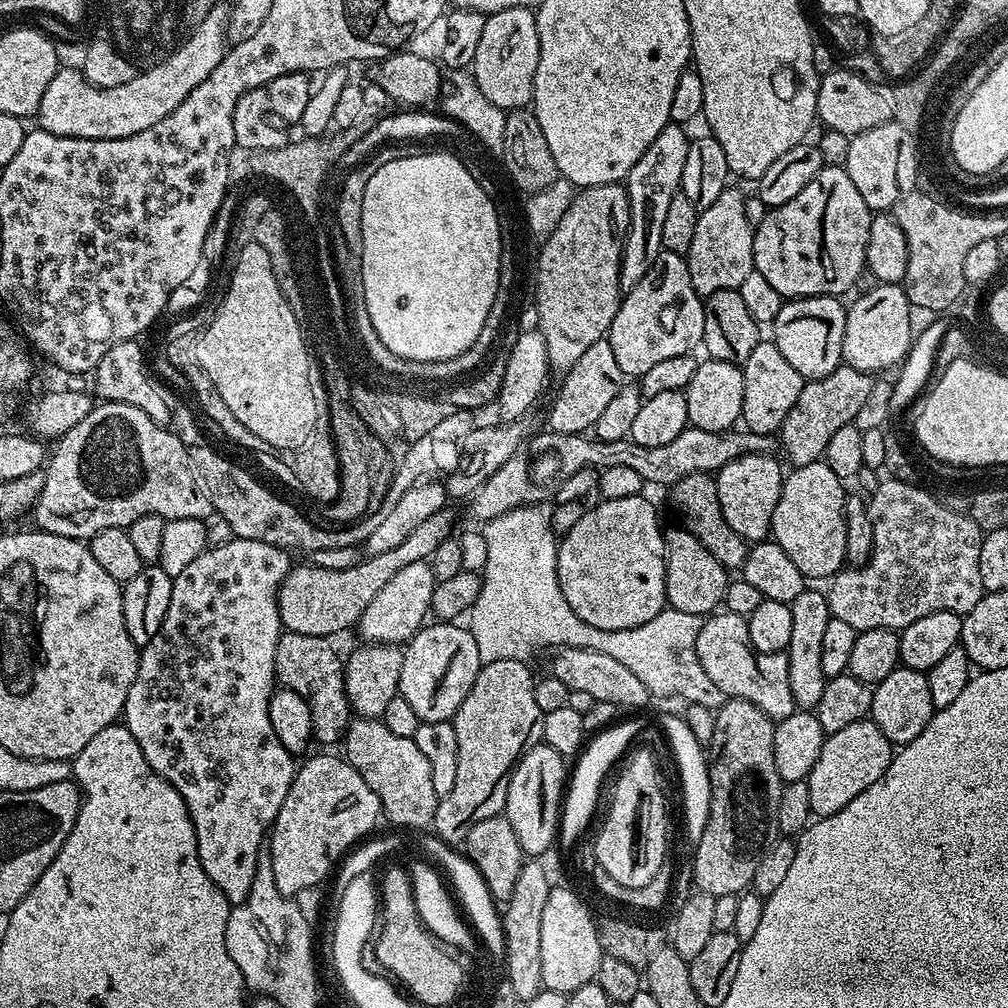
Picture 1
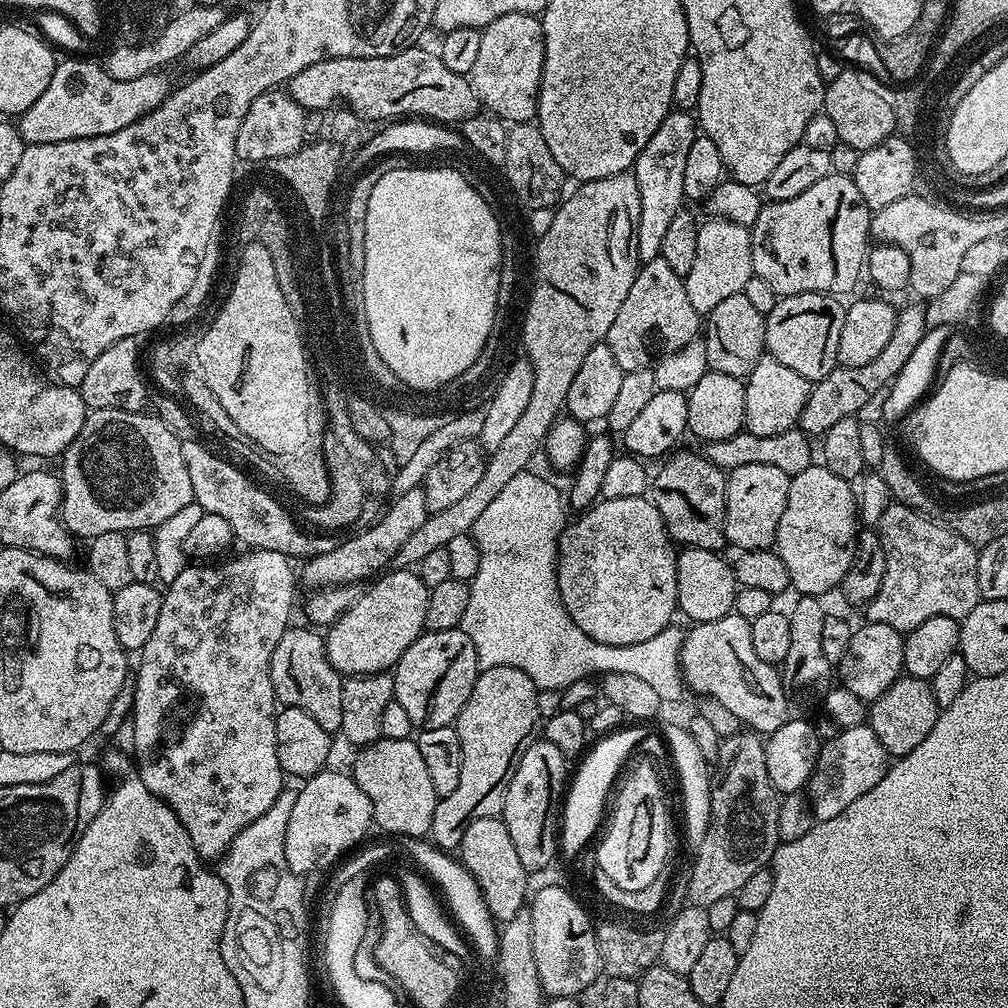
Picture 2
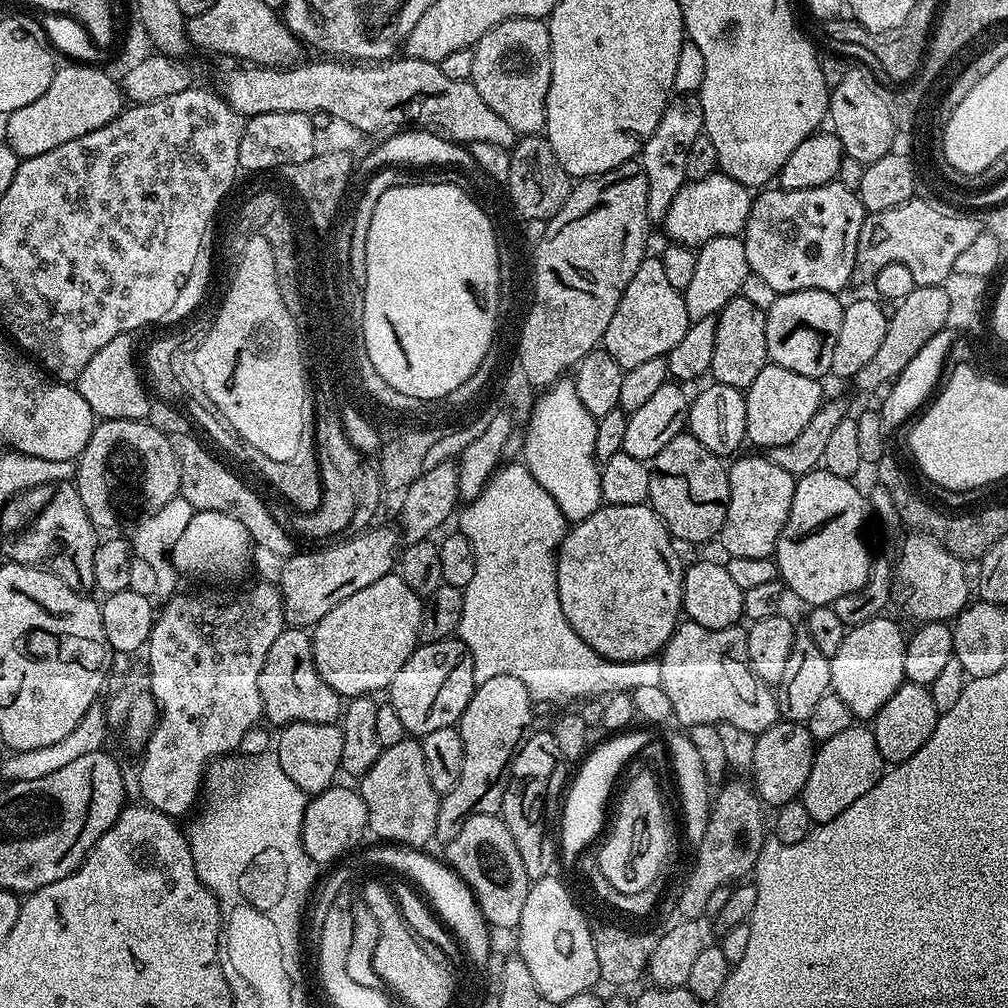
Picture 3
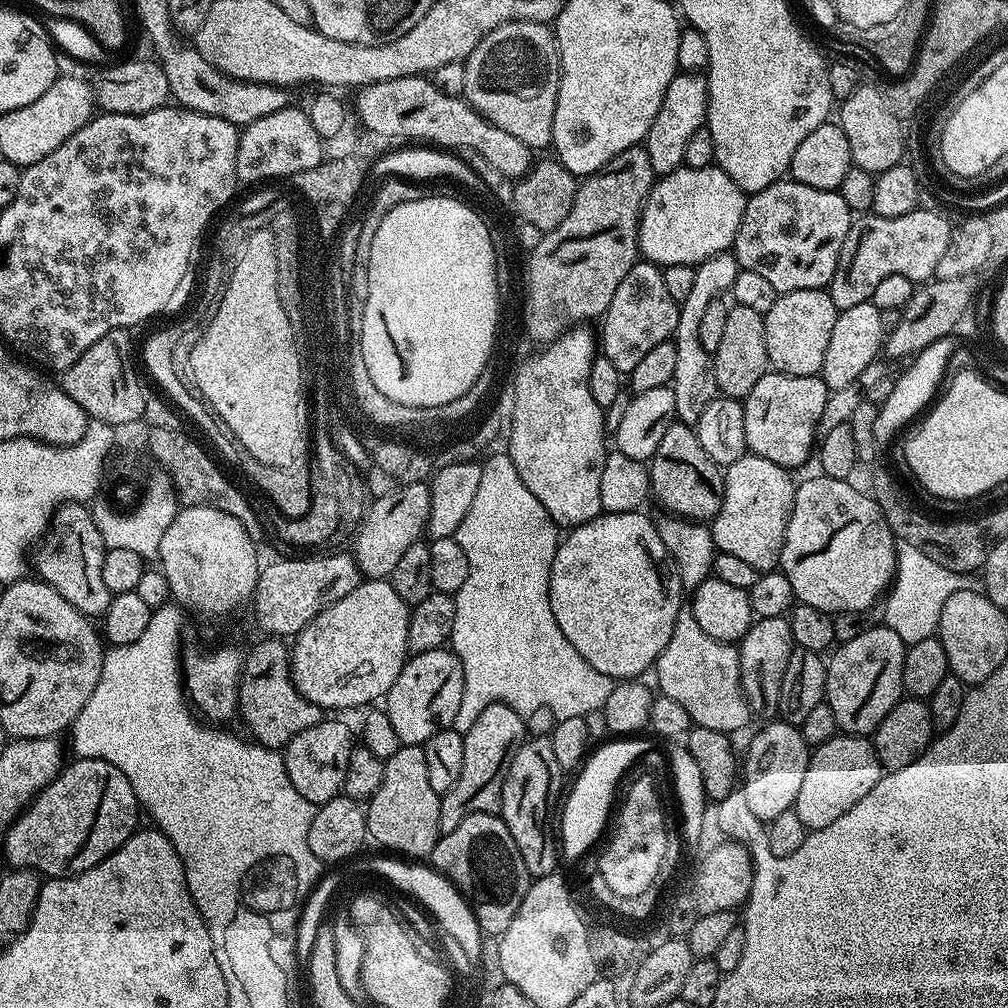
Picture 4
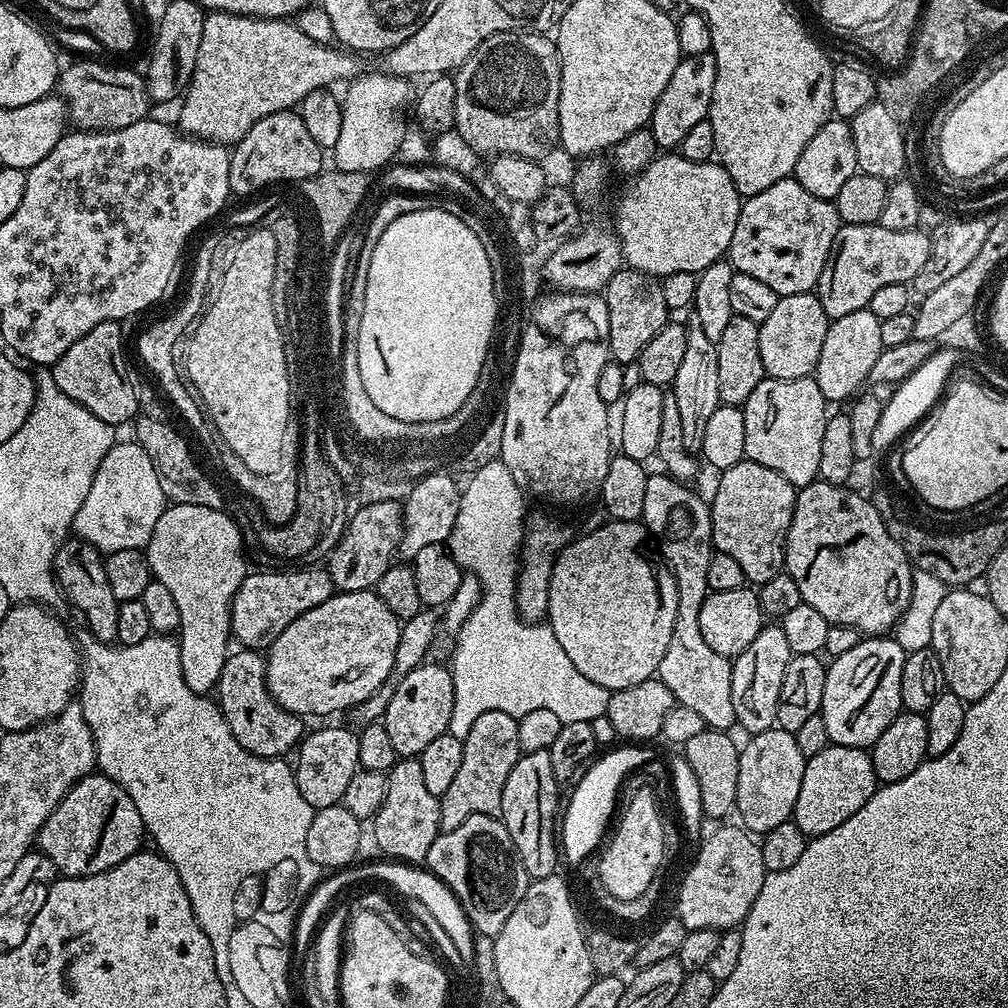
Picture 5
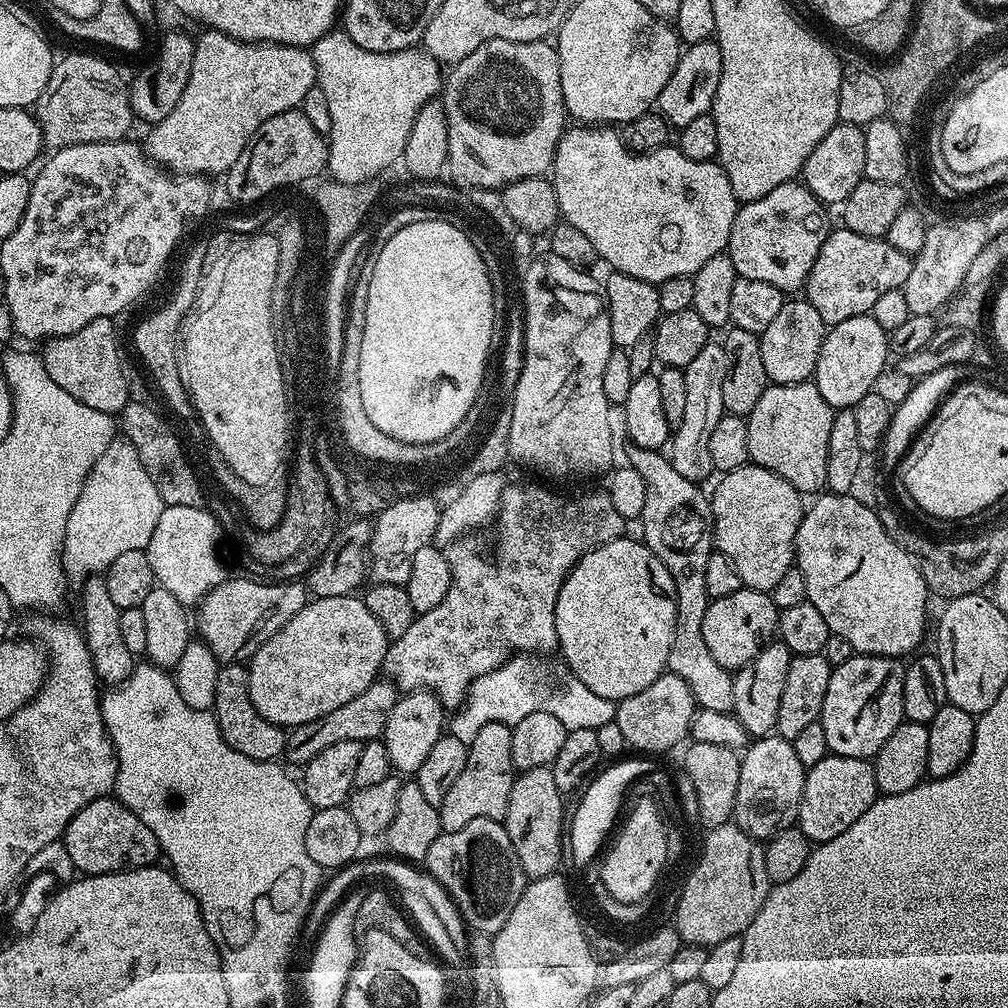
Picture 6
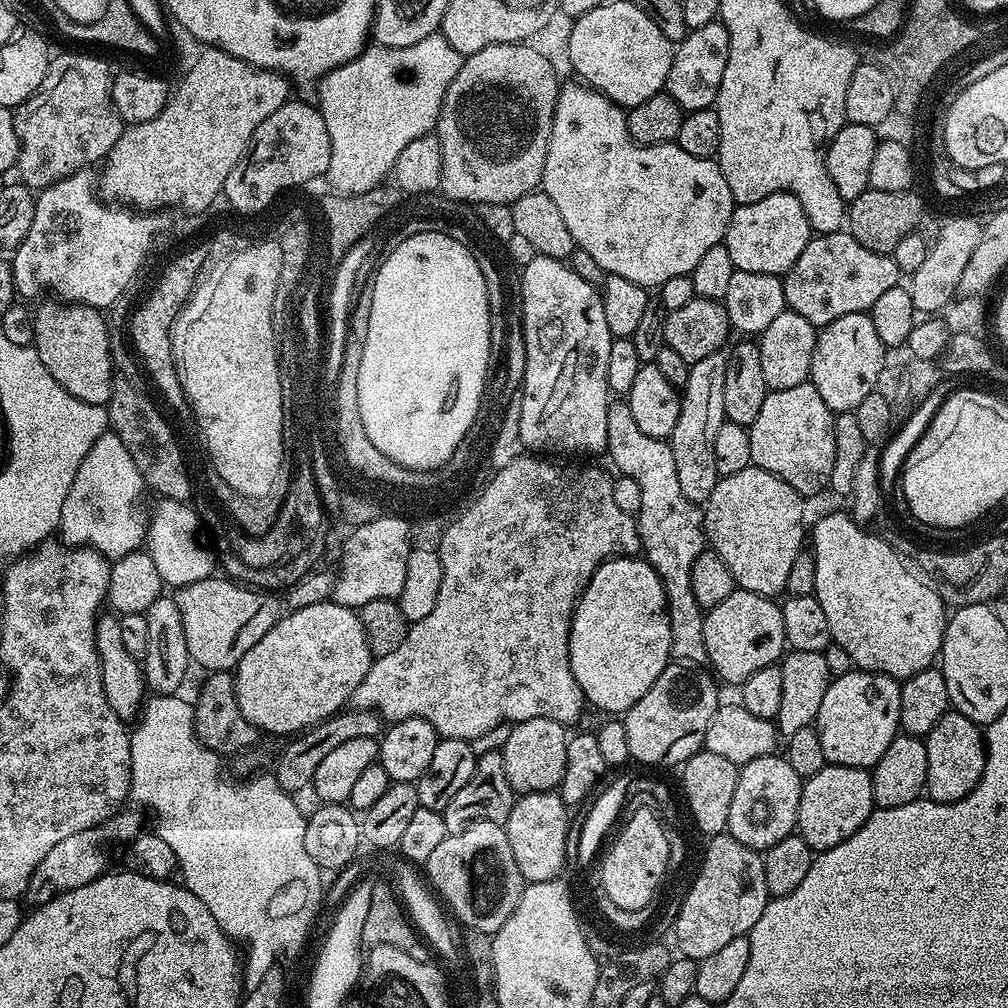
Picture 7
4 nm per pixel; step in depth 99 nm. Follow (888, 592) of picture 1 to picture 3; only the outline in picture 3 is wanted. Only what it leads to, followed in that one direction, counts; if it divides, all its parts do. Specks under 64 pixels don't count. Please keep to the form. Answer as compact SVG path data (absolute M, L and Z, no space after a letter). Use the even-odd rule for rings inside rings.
M908 534L903 537L899 545L900 557L894 560L894 580L898 585L898 598L904 603L904 608L916 619L916 622L929 624L930 622L952 622L960 615L963 608L970 603L968 597L968 572L965 561L946 550L932 536L923 534Z

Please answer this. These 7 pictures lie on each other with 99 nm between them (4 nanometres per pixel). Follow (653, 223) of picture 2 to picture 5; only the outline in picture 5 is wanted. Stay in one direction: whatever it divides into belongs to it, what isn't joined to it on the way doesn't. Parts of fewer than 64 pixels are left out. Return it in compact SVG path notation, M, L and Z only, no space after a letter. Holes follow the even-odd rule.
M711 52L684 56L666 82L666 90L658 98L652 111L650 127L656 139L657 149L679 149L682 138L697 123L707 120L710 102L714 98L714 78L716 77L716 59Z

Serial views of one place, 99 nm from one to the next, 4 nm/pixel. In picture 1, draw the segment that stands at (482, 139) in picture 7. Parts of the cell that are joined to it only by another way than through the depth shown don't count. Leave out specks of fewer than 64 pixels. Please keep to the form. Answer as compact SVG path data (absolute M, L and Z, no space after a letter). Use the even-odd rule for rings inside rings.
M531 8L498 10L485 19L482 39L478 42L470 71L478 82L478 90L482 90L482 94L486 94L494 106L505 110L527 109L532 103L534 74L538 70L539 57L535 11Z

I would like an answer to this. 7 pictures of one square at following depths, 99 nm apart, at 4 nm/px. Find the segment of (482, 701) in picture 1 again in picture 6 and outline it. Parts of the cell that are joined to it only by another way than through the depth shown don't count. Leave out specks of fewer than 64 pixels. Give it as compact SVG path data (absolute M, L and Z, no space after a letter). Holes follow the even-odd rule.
M490 722L478 730L478 738L468 744L466 770L450 786L446 798L438 806L440 809L440 827L445 832L462 830L474 818L490 818L503 821L506 806L510 802L510 790L514 779L510 742L512 729L502 722Z

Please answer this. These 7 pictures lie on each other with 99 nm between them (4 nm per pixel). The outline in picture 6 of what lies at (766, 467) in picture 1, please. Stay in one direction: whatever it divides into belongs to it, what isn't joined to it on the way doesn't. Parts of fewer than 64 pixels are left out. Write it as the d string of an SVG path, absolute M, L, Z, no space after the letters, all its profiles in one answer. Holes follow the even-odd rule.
M751 462L733 472L723 473L719 479L716 489L710 492L715 551L726 554L726 558L734 562L734 570L738 570L738 578L743 587L770 594L774 586L778 586L778 581L784 577L786 570L794 567L796 535L804 517L805 497L778 474Z

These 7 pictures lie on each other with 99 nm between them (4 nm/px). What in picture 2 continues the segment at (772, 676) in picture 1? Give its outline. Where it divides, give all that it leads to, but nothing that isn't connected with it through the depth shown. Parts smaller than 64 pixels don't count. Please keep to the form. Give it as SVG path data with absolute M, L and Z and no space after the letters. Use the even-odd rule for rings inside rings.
M729 614L714 622L689 627L680 651L680 672L685 685L691 691L693 688L697 697L722 702L745 729L767 734L790 719L790 709L777 665L762 662L762 658L754 654L751 625L751 620Z

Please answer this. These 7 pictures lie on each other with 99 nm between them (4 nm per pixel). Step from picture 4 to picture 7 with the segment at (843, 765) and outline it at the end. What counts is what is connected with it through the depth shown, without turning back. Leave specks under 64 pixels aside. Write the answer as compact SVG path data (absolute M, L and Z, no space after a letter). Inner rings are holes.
M825 763L818 774L807 777L803 781L796 815L796 828L813 850L819 854L838 846L838 842L846 842L854 830L858 830L870 818L874 810L872 799L872 774L869 769L854 766L838 766Z

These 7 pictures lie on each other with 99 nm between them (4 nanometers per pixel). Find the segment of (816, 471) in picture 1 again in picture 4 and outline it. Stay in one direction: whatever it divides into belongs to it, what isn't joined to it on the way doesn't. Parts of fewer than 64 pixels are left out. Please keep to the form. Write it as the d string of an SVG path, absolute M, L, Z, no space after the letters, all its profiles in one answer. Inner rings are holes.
M815 475L797 483L794 506L780 555L779 571L790 578L790 586L794 586L794 594L799 603L814 606L829 614L864 612L889 591L896 574L897 539L867 491L858 492L854 488L848 488L848 480Z

